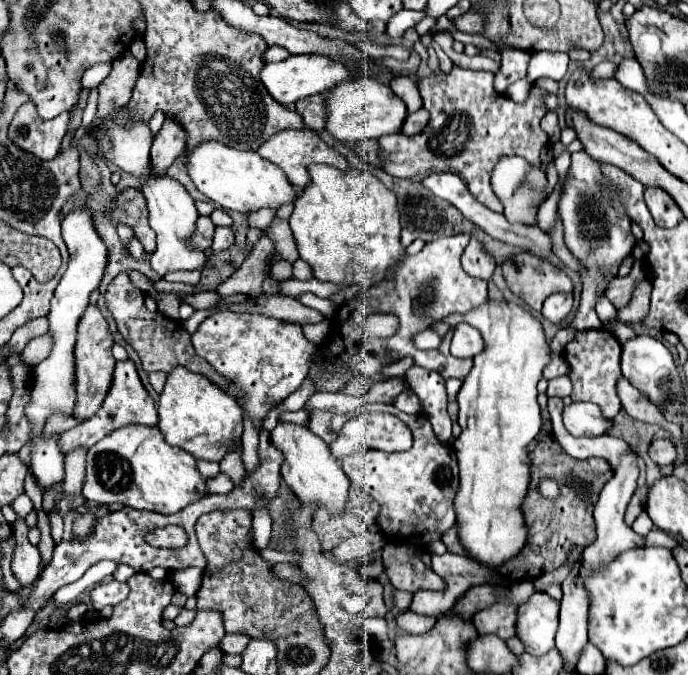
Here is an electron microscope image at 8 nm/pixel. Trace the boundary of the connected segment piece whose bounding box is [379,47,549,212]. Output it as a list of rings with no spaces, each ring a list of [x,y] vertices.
[[[428,47],[427,51],[427,66],[433,76],[419,80],[419,92],[423,108],[429,110],[431,120],[417,136],[391,136],[391,140],[381,138],[381,168],[395,178],[411,180],[421,180],[429,172],[453,172],[483,206],[493,212],[501,212],[503,206],[489,184],[491,170],[505,154],[519,154],[531,164],[541,162],[539,152],[549,140],[539,126],[541,118],[547,114],[541,100],[545,92],[533,86],[529,100],[515,104],[511,98],[493,90],[493,74],[465,70],[459,66],[455,66],[449,74],[443,74],[434,49]]]

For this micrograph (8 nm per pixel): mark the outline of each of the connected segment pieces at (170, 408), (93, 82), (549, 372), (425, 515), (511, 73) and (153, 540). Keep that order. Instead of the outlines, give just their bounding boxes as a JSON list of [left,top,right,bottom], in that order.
[[159,366,243,462],[81,62,111,88],[543,354,569,380],[343,414,459,546],[495,46,531,92],[145,526,187,548]]

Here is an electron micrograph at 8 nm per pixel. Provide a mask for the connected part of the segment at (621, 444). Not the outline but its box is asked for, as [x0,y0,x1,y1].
[549,398,629,468]

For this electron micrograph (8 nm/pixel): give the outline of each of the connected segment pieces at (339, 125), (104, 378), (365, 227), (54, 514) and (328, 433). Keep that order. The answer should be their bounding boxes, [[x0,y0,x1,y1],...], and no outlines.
[[325,78,405,142],[75,304,115,420],[289,164,405,288],[47,506,63,544],[309,410,349,442]]

